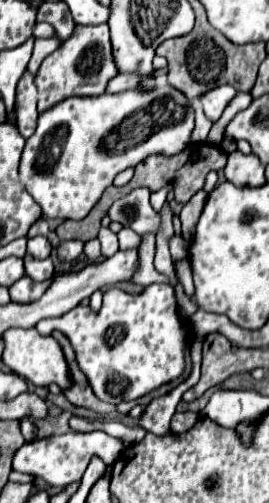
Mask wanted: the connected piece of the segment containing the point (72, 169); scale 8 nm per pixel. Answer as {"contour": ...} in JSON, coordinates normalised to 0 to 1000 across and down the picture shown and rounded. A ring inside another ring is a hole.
{"contour":[[[606,167],[569,179],[465,179],[435,187],[375,187],[375,191],[264,191],[182,219],[145,227],[145,250],[130,266],[100,278],[78,326],[71,354],[93,378],[123,390],[123,398],[152,410],[160,429],[175,433],[309,433],[331,425],[338,410],[375,394],[383,378],[420,366],[428,346],[450,338],[494,334],[532,314],[561,306],[643,310],[688,298],[710,286],[710,262],[725,250],[725,223],[680,183],[658,175]]]}

